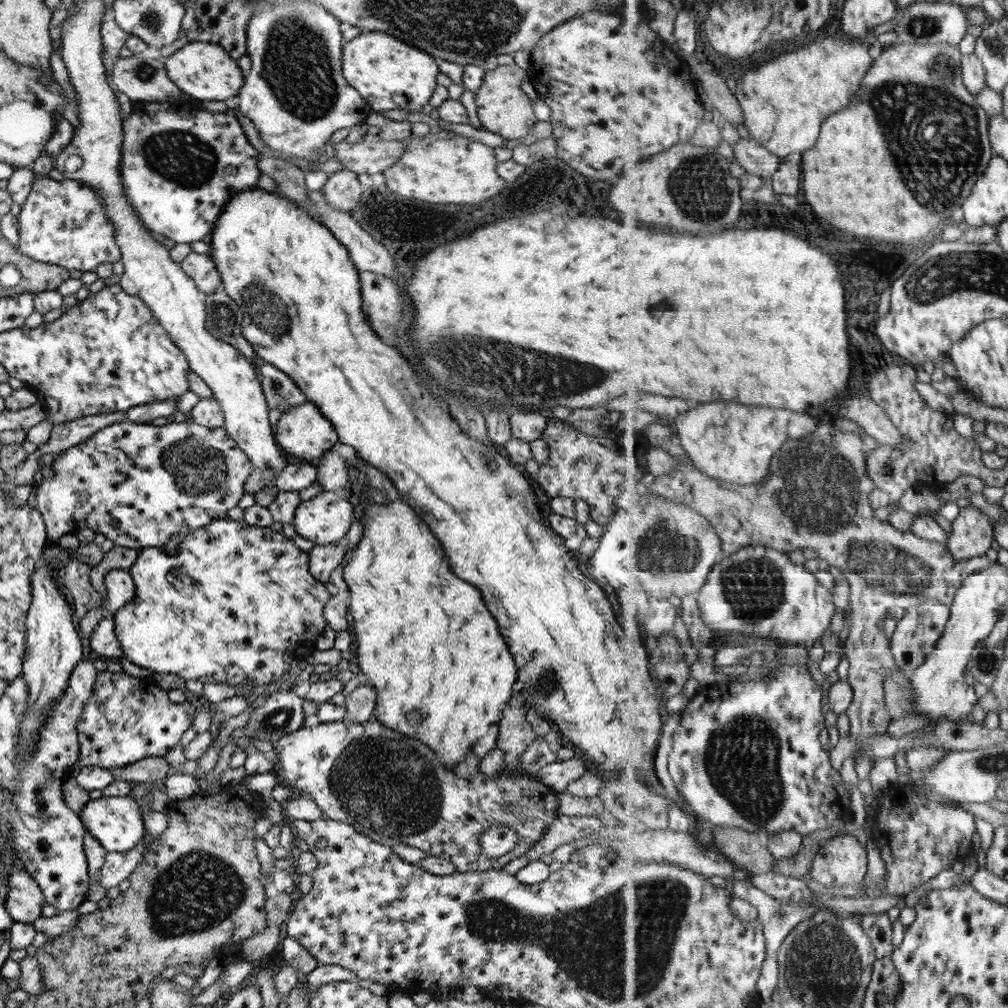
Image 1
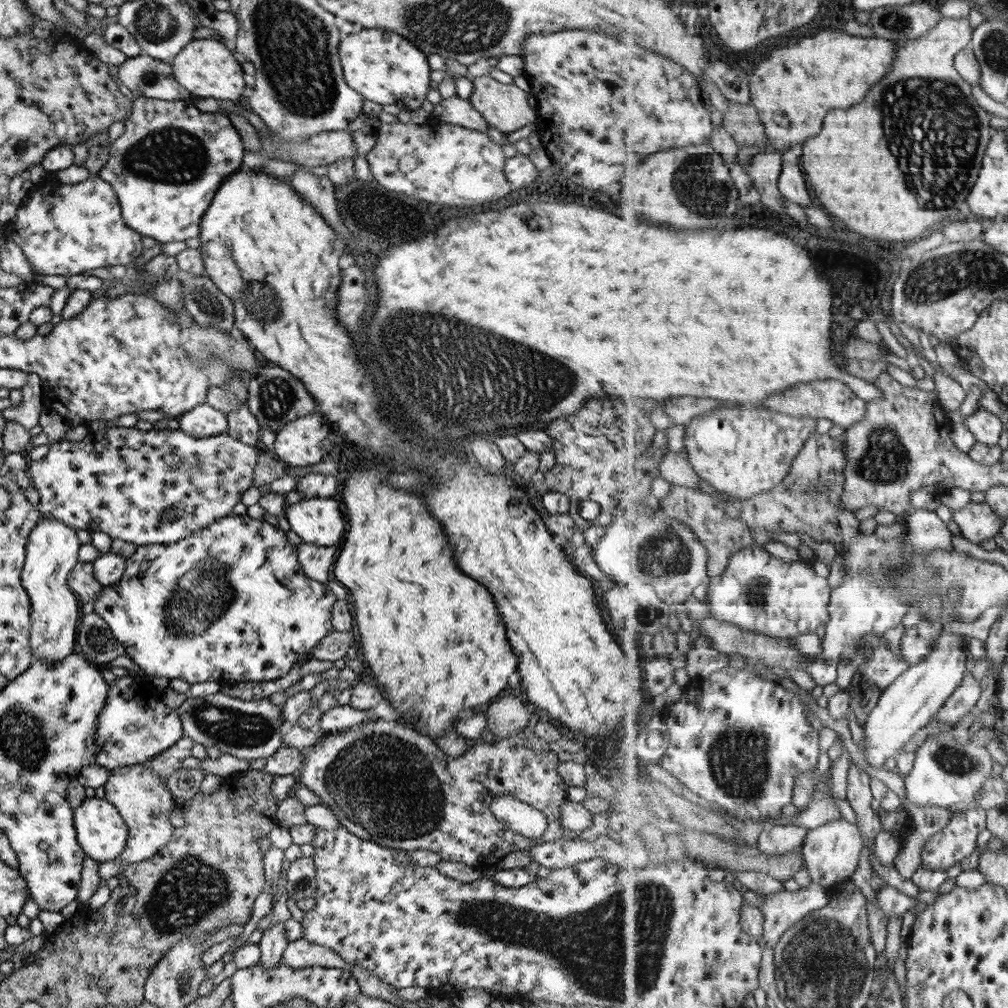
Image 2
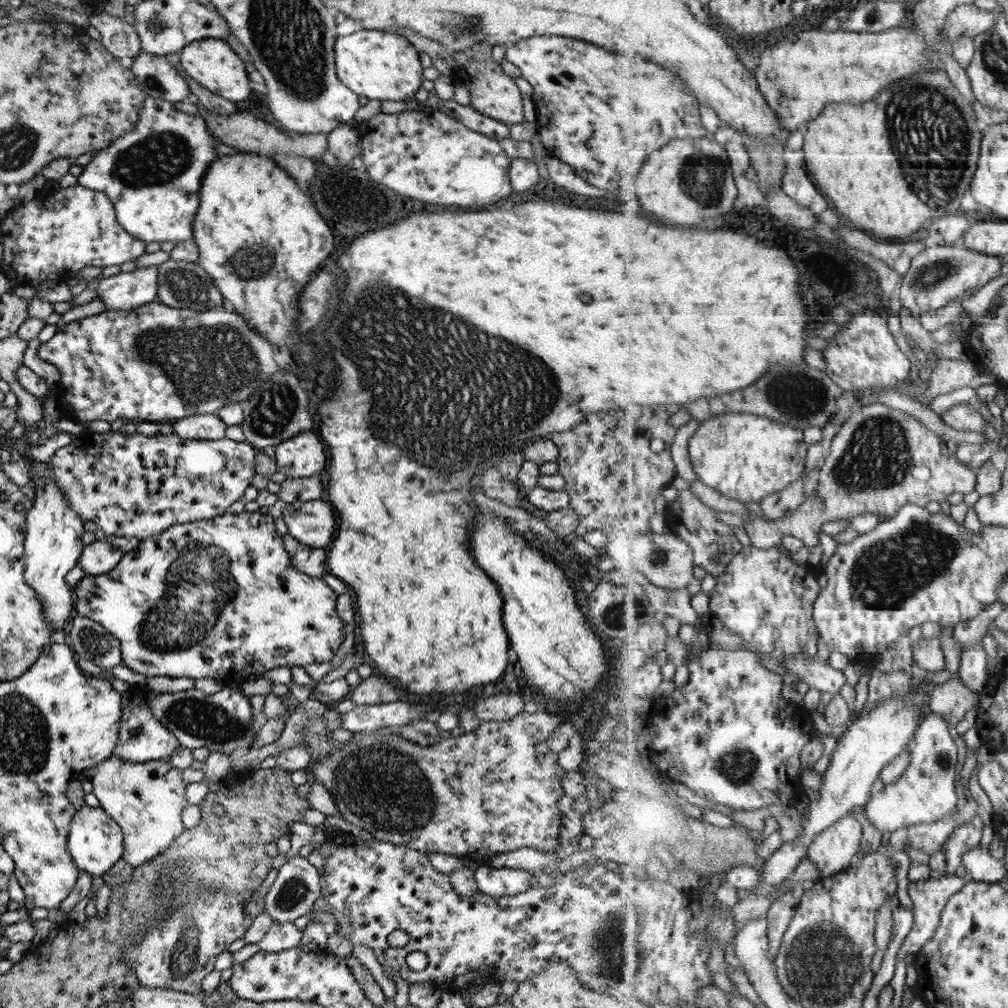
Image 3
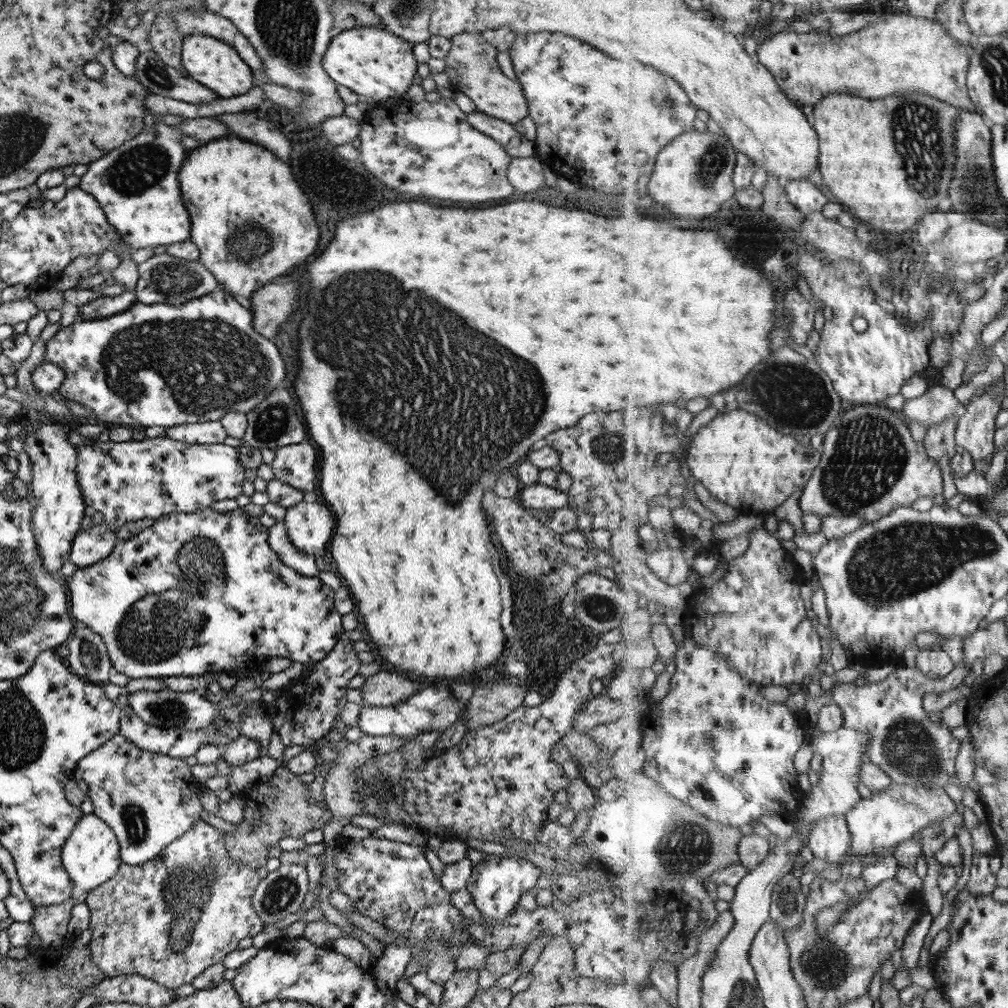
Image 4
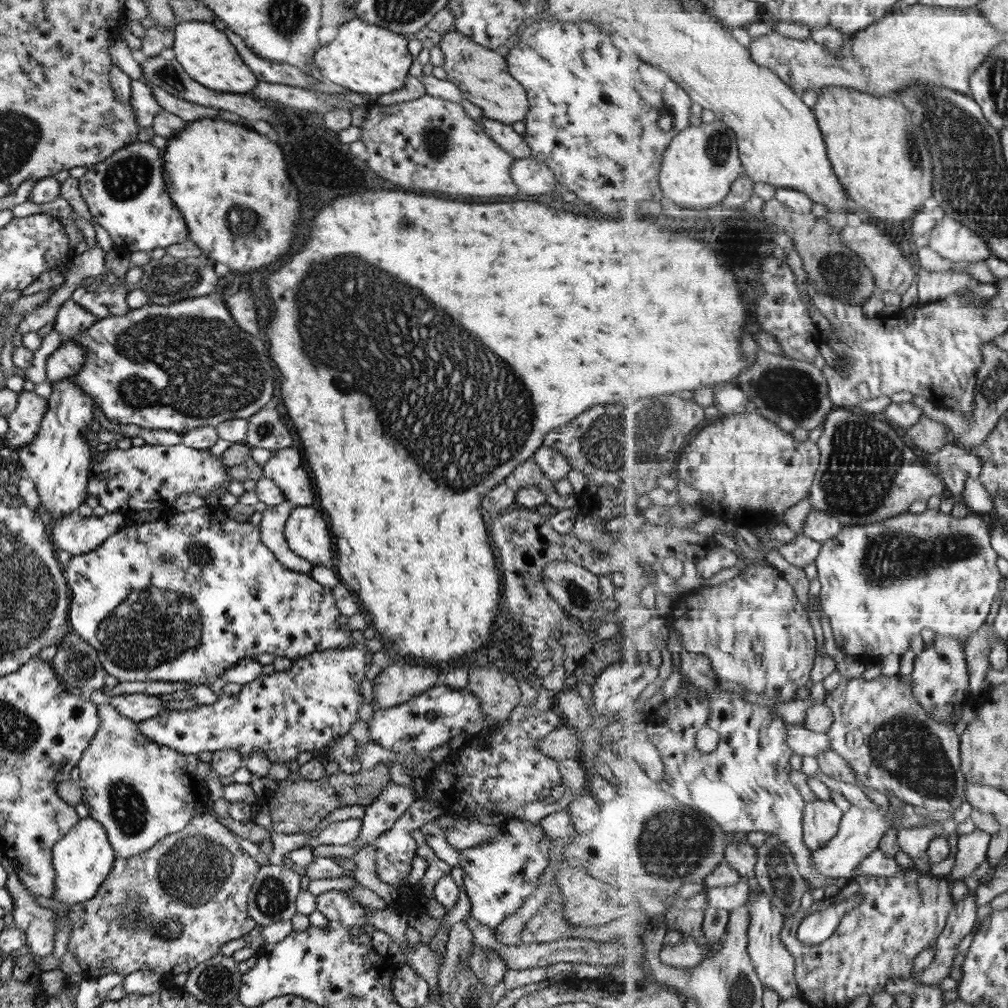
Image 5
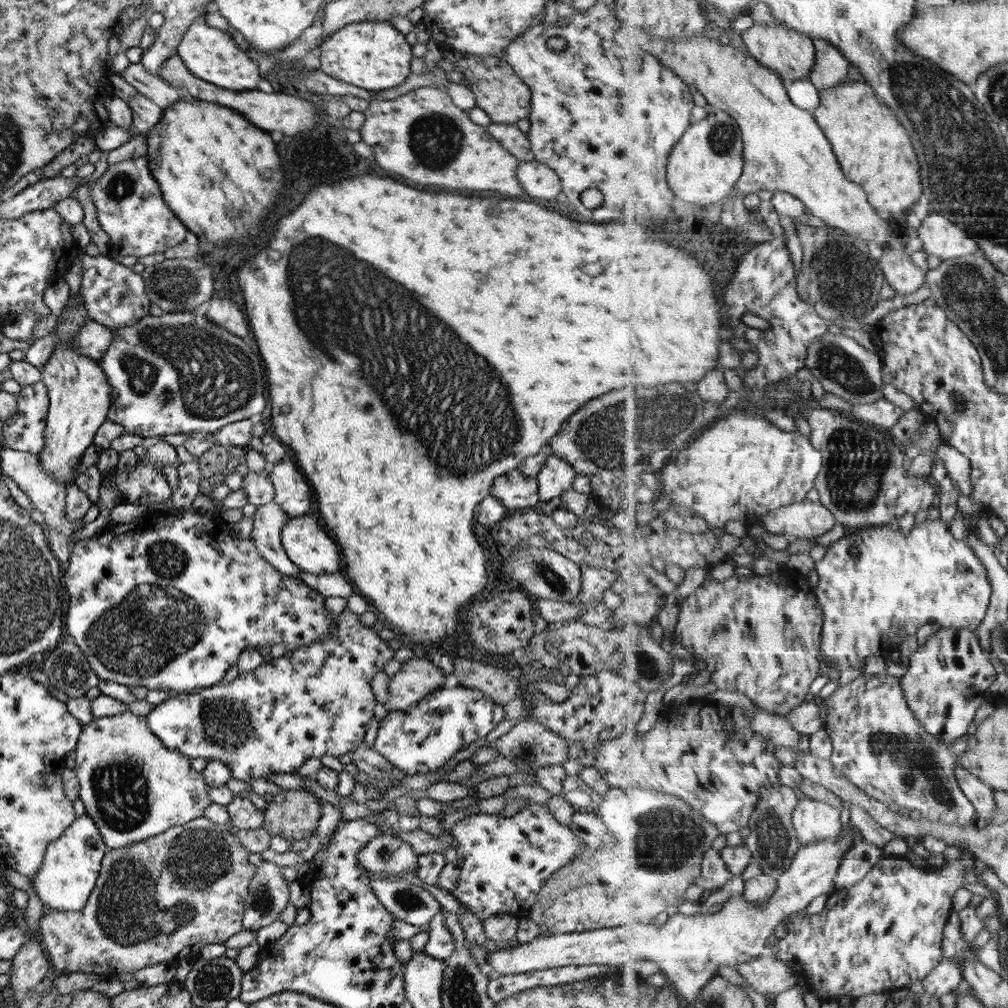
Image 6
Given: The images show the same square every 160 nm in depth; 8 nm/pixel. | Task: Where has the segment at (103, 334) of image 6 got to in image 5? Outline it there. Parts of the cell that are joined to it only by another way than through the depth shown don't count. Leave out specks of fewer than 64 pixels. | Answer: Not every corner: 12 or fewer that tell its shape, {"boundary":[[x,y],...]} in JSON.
{"boundary":[[58,345],[45,360],[46,380],[75,377],[86,348]]}

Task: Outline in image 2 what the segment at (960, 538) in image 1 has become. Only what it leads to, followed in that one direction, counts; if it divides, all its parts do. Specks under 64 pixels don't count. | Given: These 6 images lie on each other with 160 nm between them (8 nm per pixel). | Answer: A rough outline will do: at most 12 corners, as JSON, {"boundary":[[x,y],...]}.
{"boundary":[[983,503],[954,511],[961,536],[979,544],[1000,534],[1003,520]]}

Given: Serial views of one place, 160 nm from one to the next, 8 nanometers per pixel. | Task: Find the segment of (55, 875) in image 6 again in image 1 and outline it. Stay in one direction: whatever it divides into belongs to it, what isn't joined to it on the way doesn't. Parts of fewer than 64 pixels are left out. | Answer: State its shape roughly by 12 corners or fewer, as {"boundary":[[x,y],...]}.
{"boundary":[[129,796],[88,800],[78,812],[105,852],[127,852],[144,836]]}

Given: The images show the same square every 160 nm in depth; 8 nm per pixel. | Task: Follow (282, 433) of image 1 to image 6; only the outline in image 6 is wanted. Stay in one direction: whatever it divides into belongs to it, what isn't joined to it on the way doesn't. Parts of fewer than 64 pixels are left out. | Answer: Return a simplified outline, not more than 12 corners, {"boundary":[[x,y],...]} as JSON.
{"boundary":[[290,456],[268,472],[272,501],[288,519],[306,516],[311,492]]}

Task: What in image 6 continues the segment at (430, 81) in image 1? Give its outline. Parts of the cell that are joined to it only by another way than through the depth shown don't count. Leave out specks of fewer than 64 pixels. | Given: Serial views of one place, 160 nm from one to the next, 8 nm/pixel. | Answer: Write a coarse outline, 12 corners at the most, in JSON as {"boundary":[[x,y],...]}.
{"boundary":[[357,21],[317,48],[321,72],[376,93],[410,74],[387,21]]}

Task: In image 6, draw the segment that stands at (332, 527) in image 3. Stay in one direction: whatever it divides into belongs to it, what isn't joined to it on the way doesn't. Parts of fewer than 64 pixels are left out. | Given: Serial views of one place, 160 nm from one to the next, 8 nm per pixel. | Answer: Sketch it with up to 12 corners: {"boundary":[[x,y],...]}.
{"boundary":[[308,515],[287,520],[280,542],[303,573],[341,571],[333,537]]}

